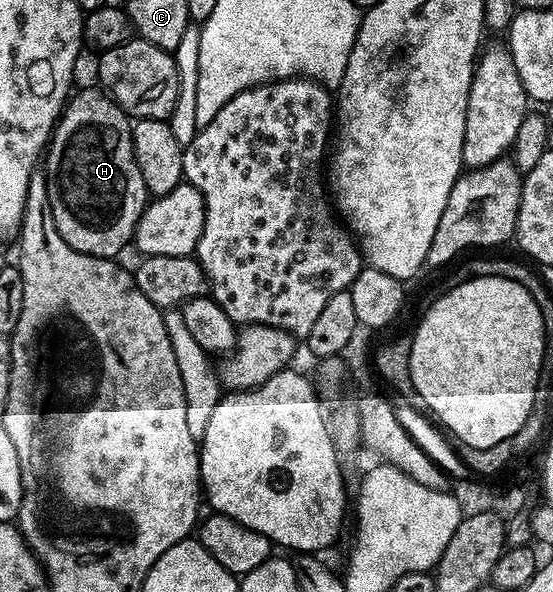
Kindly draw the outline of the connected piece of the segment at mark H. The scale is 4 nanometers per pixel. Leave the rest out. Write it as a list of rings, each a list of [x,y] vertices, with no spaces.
[[[94,86],[76,92],[68,97],[43,156],[51,214],[55,218],[59,234],[63,234],[63,238],[75,250],[92,256],[117,258],[124,250],[125,243],[128,245],[132,241],[133,231],[137,229],[141,212],[147,203],[143,174],[139,174],[139,166],[133,153],[131,120],[109,97],[109,93],[100,87]]]

